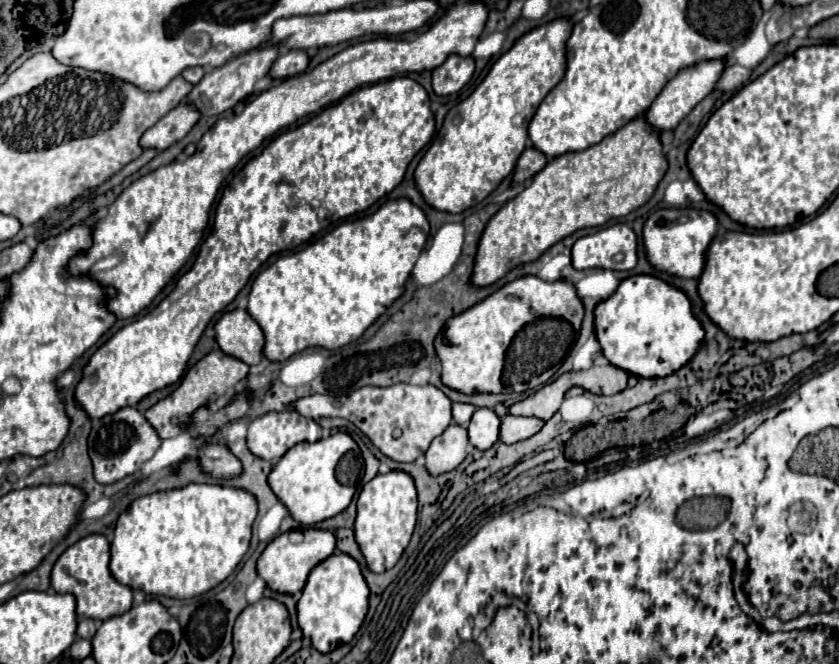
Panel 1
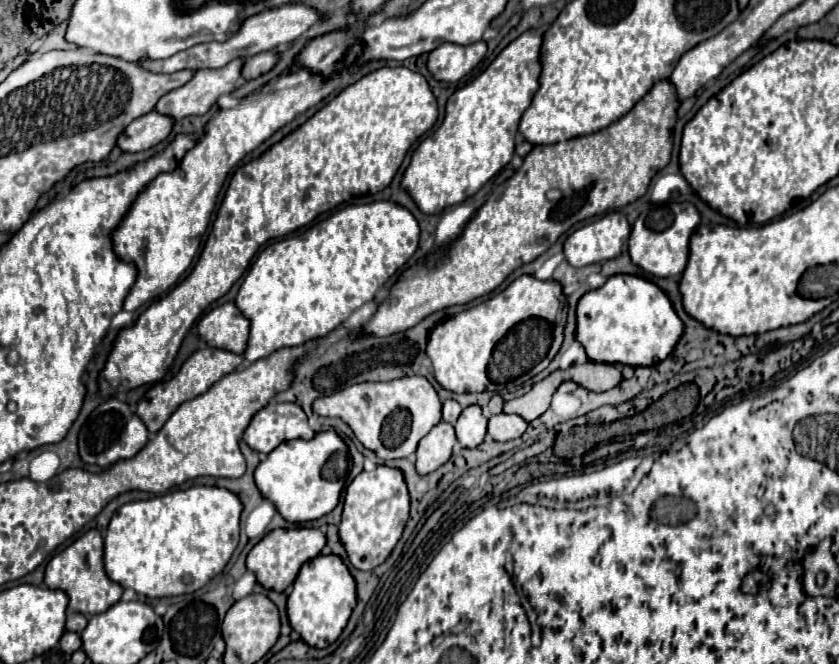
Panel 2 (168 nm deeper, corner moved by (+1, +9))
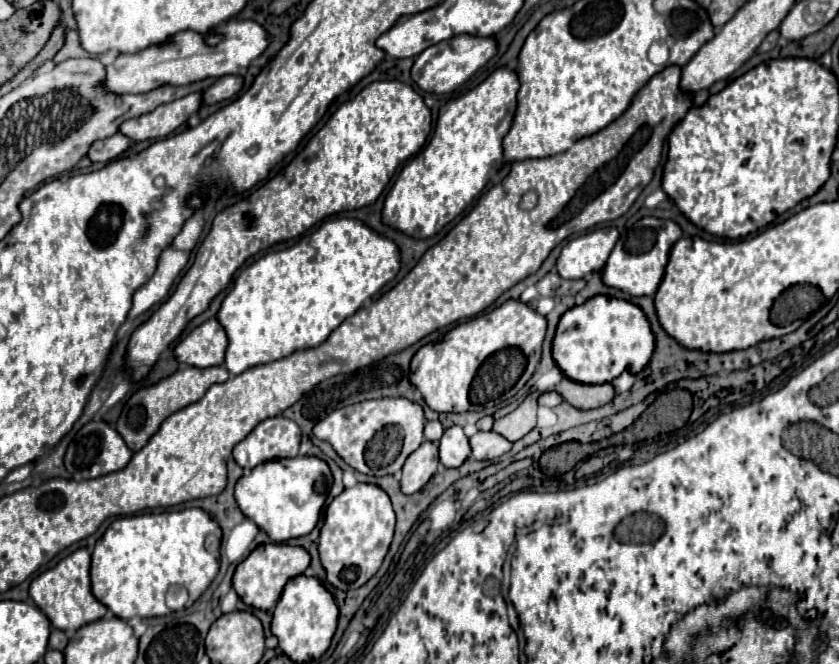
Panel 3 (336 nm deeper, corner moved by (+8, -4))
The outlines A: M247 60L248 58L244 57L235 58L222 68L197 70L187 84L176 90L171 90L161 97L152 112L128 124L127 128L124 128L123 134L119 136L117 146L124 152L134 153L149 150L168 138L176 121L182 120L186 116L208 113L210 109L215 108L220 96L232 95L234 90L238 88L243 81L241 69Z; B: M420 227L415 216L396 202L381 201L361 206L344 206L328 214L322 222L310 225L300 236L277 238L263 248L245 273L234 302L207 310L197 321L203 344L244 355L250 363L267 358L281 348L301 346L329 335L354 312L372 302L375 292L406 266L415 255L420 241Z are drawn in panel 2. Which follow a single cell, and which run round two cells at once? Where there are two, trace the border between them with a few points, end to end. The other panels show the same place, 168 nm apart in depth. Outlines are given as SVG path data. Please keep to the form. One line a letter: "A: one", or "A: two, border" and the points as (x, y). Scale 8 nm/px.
A: two, border (154, 109), (161, 113), (167, 113), (176, 120)
B: two, border (233, 303), (250, 322), (248, 342), (244, 349), (244, 354)

